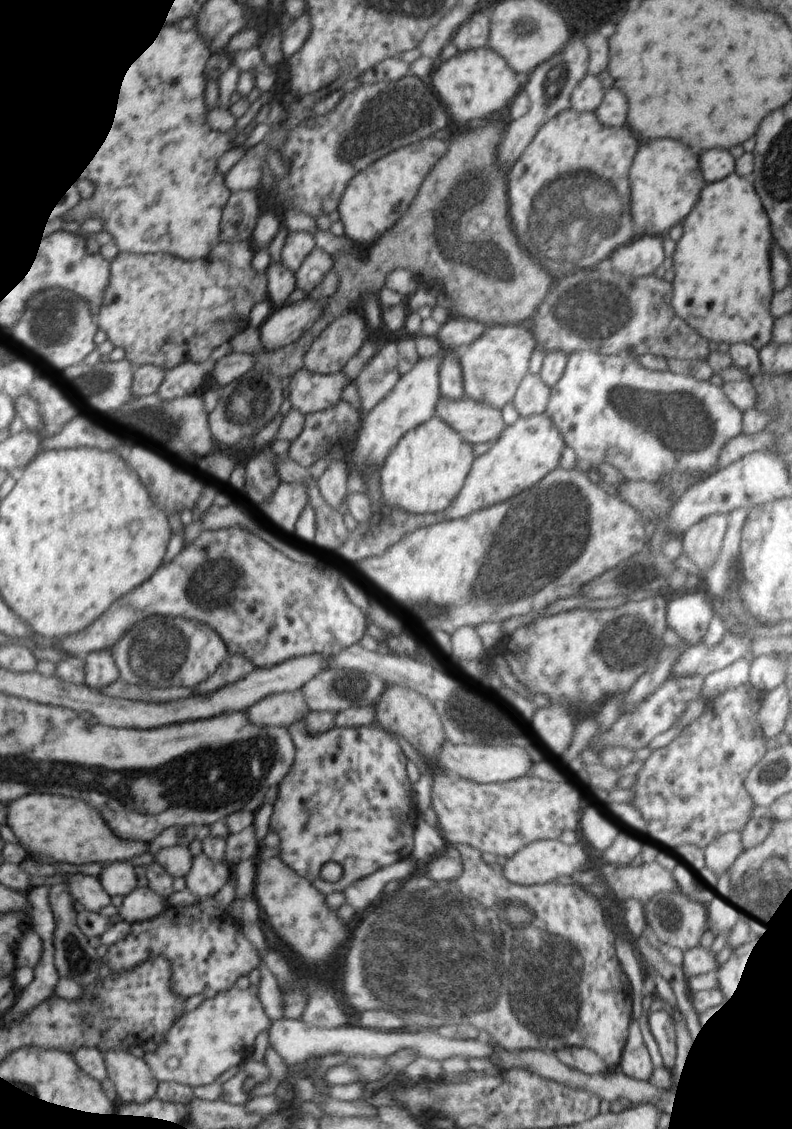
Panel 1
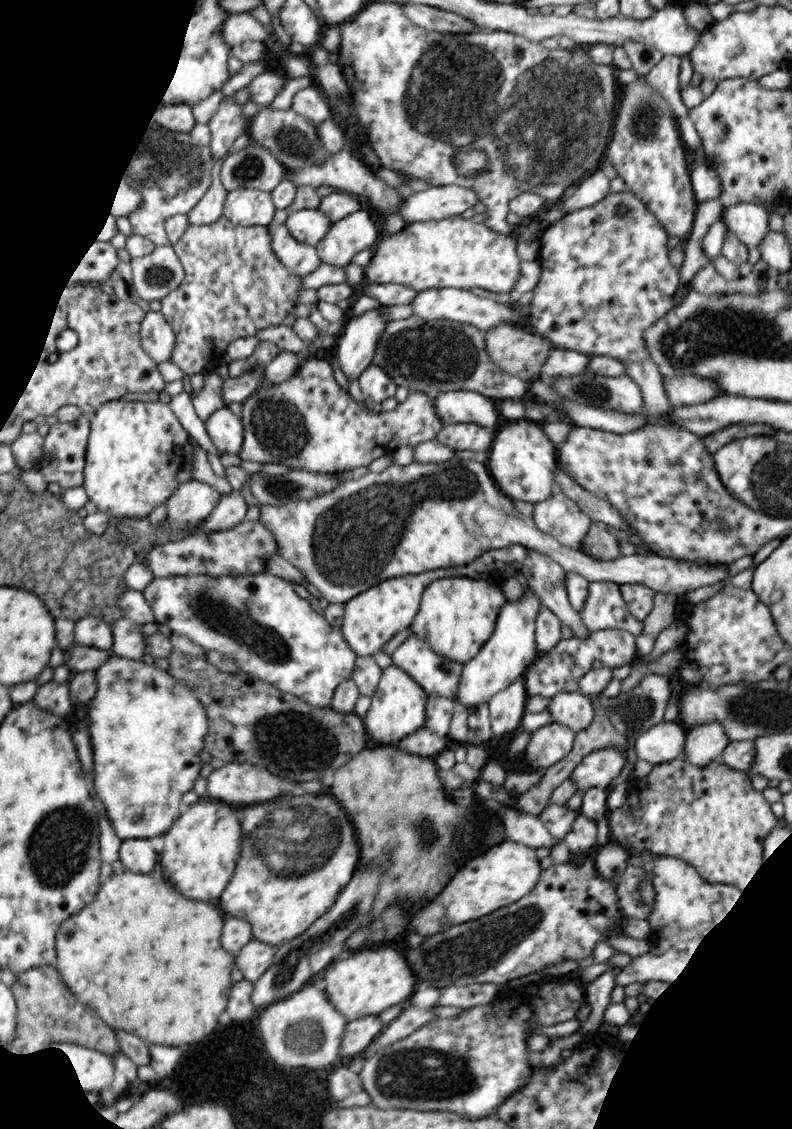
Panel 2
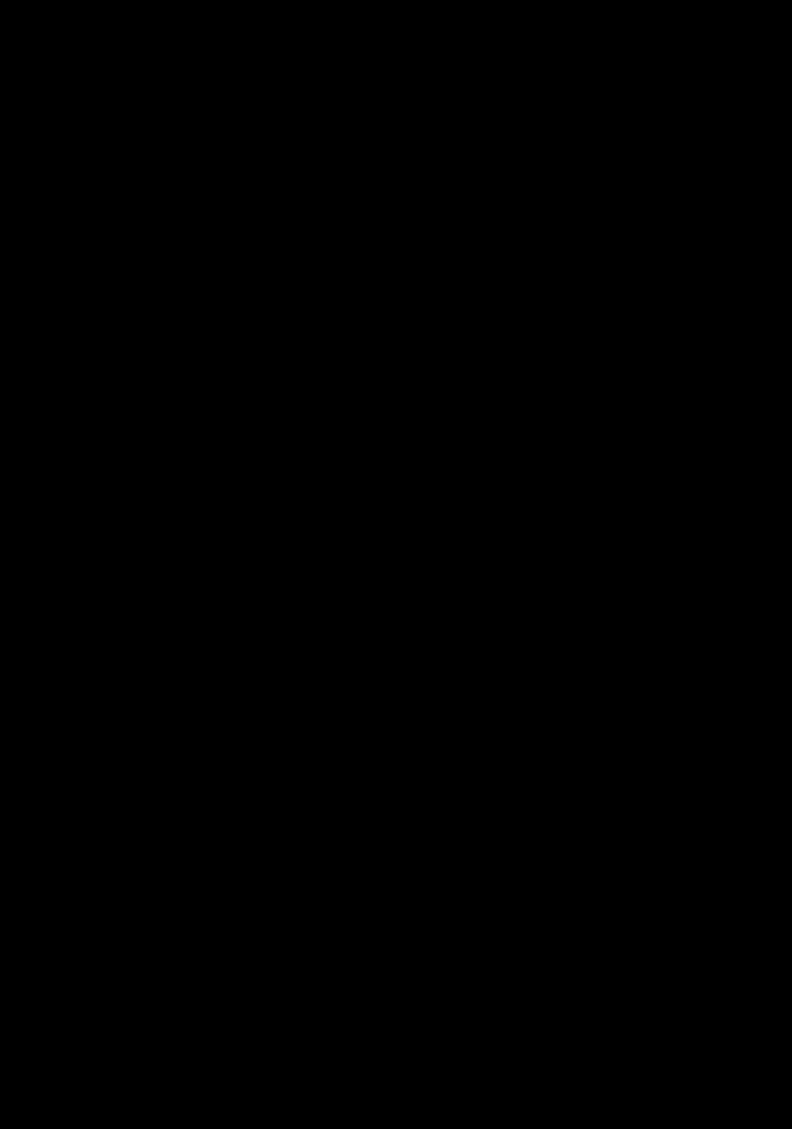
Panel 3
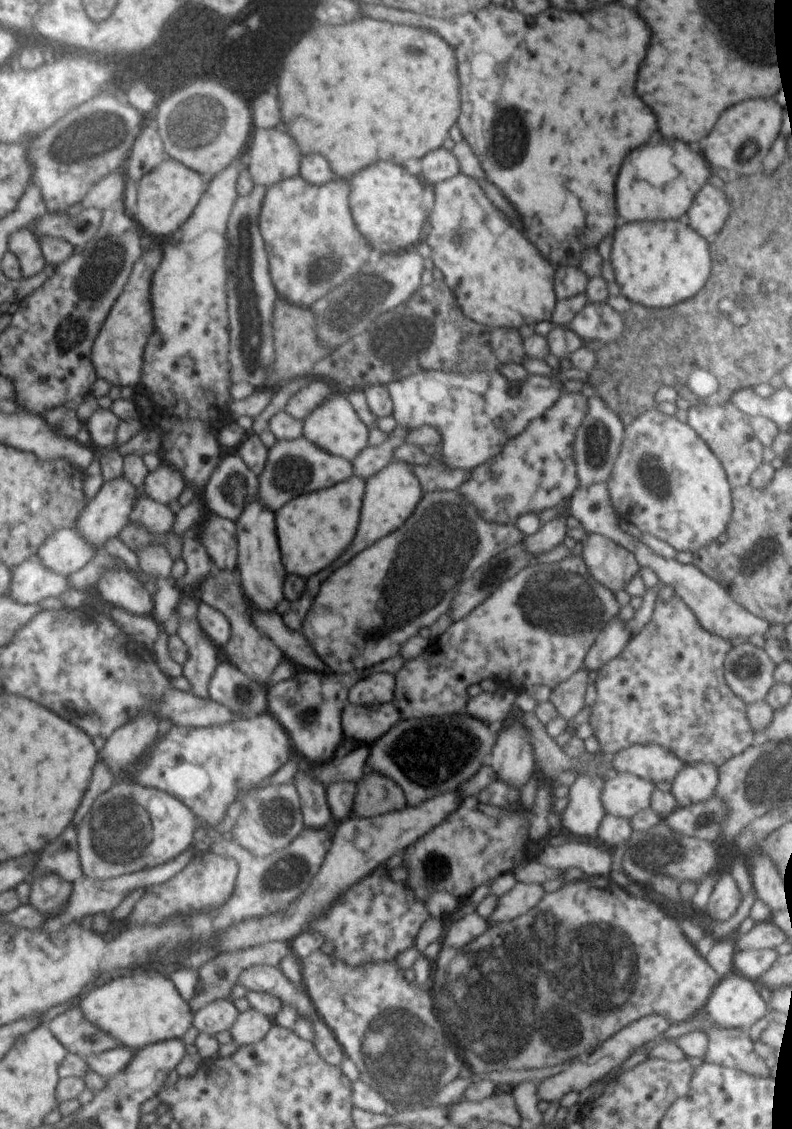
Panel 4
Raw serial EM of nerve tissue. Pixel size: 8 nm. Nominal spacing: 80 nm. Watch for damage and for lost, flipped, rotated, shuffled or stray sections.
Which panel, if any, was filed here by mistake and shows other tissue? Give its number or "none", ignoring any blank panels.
none

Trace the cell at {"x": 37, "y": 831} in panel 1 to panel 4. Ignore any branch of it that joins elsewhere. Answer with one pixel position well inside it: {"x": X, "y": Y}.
{"x": 145, "y": 1008}

